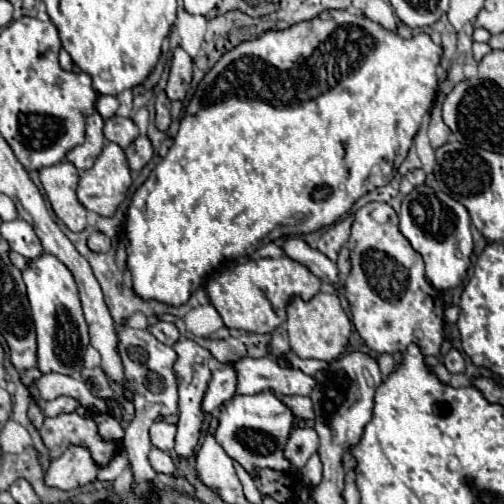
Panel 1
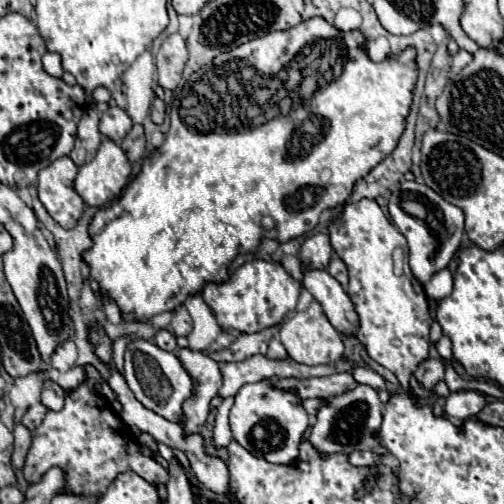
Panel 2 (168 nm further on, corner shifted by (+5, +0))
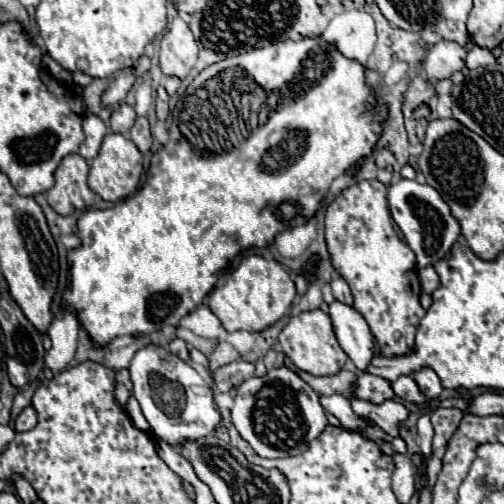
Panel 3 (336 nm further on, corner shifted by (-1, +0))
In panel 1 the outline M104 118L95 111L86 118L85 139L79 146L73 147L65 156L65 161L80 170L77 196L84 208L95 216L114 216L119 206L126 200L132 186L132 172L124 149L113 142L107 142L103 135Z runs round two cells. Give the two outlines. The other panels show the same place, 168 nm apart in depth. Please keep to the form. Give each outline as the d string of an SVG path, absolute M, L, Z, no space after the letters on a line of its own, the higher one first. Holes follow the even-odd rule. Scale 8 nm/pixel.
M95 111L86 118L85 139L79 146L73 147L65 156L65 161L72 164L80 171L93 167L97 157L105 147L107 141L103 135L104 118Z
M107 142L101 155L93 167L80 171L80 179L77 187L77 196L84 208L91 214L97 212L95 216L114 216L119 206L126 200L130 186L132 186L132 172L125 155L124 149L113 142Z

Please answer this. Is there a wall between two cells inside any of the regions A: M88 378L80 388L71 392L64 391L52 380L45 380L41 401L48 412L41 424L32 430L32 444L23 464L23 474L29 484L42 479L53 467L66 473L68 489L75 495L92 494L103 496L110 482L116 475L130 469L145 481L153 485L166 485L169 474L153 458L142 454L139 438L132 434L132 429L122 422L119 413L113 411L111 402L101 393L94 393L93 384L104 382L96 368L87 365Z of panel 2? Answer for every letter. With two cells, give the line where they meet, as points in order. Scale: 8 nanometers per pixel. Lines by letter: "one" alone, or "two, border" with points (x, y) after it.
A: two, border (66, 393), (63, 405), (59, 410), (48, 410)

